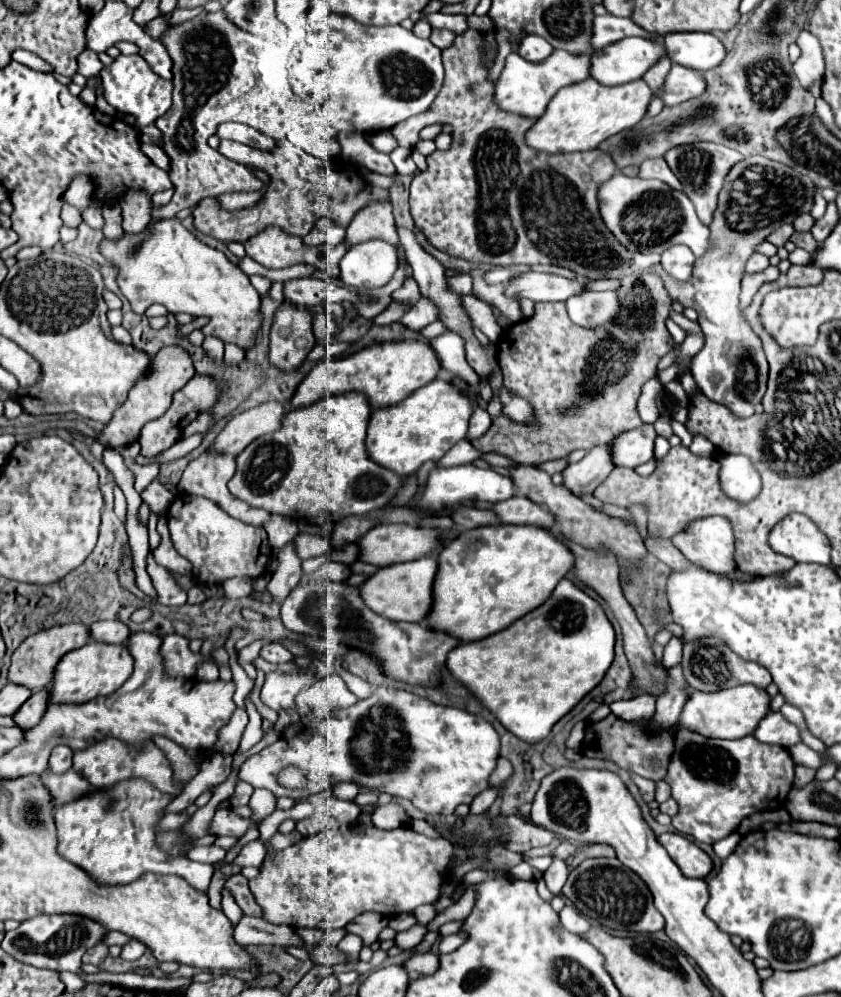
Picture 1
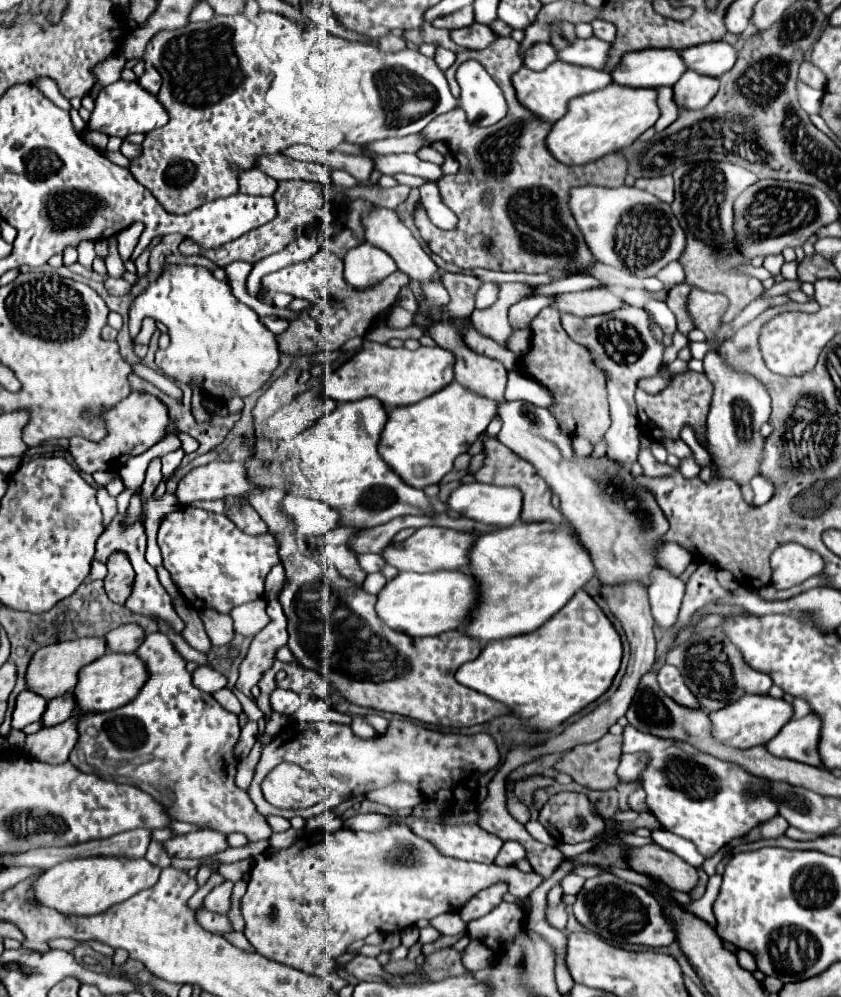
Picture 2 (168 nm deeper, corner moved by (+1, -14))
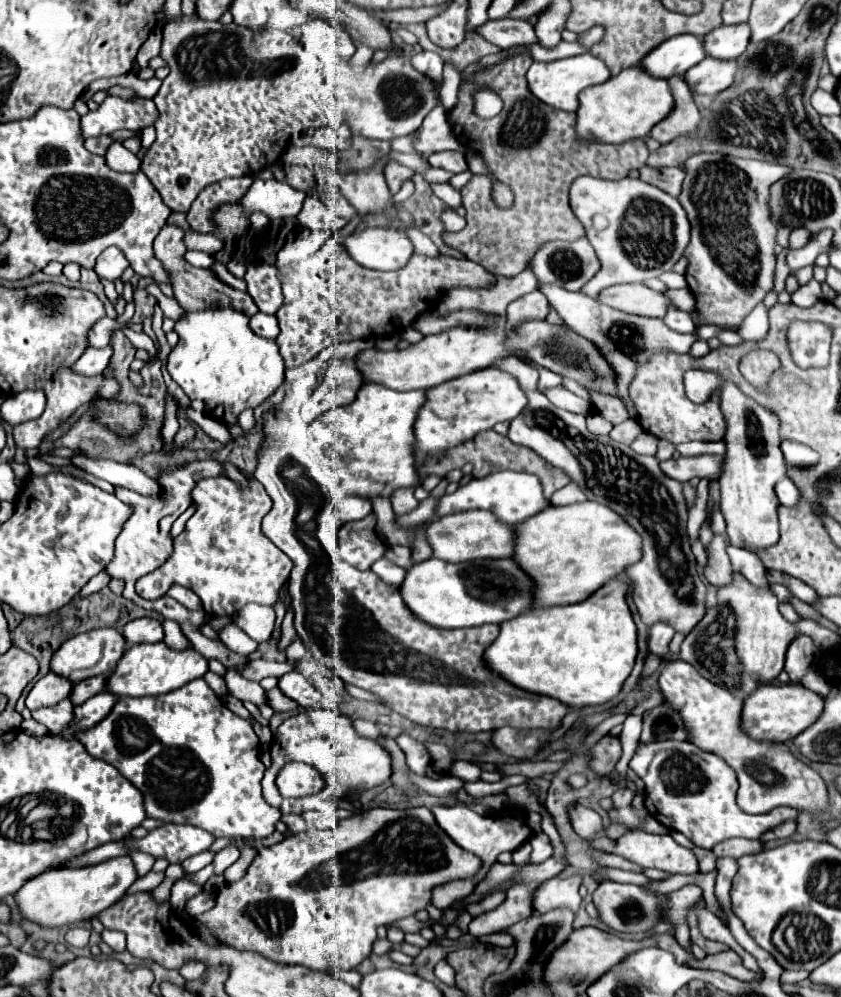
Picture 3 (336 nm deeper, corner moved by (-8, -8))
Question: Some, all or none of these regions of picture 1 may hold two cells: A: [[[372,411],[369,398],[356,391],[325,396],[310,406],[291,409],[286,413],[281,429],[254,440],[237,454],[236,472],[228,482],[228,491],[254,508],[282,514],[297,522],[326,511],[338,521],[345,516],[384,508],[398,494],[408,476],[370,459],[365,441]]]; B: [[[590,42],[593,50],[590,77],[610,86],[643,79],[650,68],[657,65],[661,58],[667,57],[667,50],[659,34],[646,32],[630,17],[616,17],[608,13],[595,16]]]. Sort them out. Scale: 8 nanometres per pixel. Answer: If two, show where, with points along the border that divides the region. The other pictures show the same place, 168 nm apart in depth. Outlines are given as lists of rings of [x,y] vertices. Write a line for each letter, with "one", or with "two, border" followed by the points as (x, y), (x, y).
A: one
B: two, border (659, 38), (624, 37), (593, 53)

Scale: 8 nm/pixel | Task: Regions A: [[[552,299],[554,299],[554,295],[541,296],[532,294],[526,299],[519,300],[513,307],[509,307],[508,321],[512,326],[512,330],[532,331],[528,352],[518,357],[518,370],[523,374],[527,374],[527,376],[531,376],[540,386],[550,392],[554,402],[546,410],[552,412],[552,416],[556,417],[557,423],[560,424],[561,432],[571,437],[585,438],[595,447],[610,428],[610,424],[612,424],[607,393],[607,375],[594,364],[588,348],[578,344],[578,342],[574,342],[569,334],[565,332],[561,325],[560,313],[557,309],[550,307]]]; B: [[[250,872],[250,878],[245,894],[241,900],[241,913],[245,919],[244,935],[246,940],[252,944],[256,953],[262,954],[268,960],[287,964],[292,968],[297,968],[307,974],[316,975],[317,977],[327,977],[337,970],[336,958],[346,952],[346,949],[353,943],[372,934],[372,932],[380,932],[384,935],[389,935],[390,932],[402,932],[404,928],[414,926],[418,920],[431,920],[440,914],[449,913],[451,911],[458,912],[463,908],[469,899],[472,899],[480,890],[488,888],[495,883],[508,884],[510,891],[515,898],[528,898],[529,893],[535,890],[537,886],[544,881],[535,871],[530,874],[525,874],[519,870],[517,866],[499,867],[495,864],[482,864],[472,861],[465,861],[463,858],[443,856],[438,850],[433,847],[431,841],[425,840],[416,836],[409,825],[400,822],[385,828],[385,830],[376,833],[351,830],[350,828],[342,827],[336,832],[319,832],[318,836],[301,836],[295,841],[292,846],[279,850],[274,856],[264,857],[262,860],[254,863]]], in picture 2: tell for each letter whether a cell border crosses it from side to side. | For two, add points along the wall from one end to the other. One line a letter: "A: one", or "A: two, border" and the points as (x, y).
A: two, border (549, 306), (545, 306), (532, 319), (530, 330)
B: one

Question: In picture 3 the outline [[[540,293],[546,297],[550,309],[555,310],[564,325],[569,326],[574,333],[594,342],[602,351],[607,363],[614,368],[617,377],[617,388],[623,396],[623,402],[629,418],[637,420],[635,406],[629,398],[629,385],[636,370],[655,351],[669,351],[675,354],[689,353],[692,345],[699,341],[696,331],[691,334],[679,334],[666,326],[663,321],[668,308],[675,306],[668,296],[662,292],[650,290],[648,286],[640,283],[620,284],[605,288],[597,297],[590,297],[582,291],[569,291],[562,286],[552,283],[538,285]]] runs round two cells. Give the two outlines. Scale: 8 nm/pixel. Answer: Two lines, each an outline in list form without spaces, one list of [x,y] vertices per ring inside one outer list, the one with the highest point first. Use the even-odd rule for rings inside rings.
[[[552,283],[538,285],[540,293],[546,297],[550,309],[555,310],[564,325],[569,326],[574,333],[580,334],[583,338],[594,342],[595,346],[602,351],[607,363],[614,368],[617,377],[617,388],[623,396],[623,402],[629,418],[637,420],[635,406],[629,398],[629,385],[633,380],[636,370],[648,358],[655,354],[655,351],[669,351],[675,354],[689,353],[692,345],[699,341],[696,331],[691,334],[679,334],[666,326],[663,319],[647,318],[619,312],[597,300],[597,297],[590,297],[582,291],[569,291],[562,289],[562,286]]]
[[[640,283],[610,286],[597,295],[597,300],[619,312],[658,319],[663,319],[668,308],[675,306],[662,292]]]

